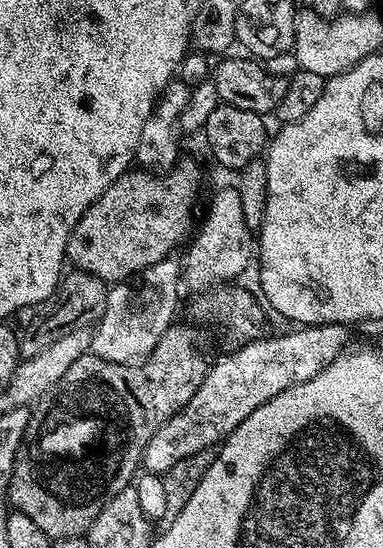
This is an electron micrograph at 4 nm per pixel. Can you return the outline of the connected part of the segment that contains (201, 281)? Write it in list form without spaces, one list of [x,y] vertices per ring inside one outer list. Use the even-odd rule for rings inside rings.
[[[233,186],[216,190],[215,197],[207,208],[207,217],[204,218],[203,225],[201,224],[202,220],[193,239],[186,245],[187,253],[182,253],[181,256],[182,283],[186,287],[188,284],[192,288],[190,291],[195,294],[235,282],[231,280],[237,279],[250,264],[253,264],[253,253],[257,248],[256,237],[249,230],[249,226],[245,226],[241,198]]]

